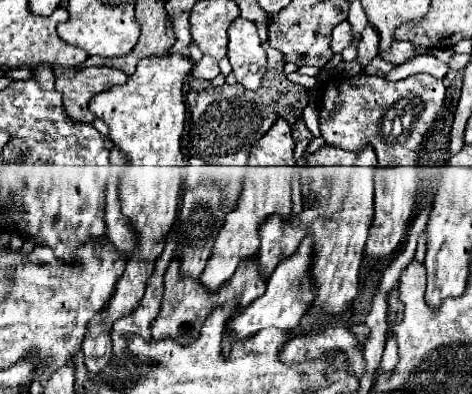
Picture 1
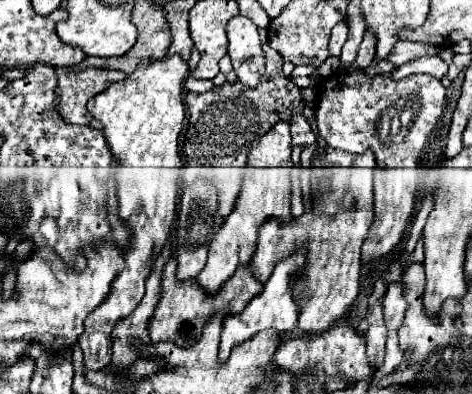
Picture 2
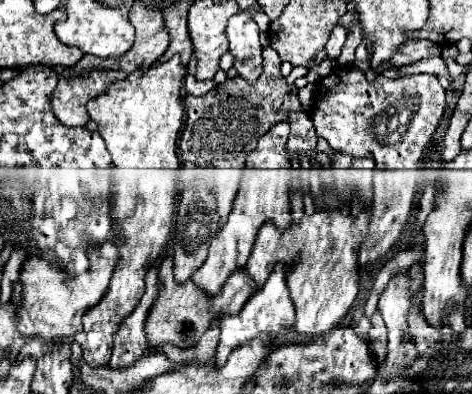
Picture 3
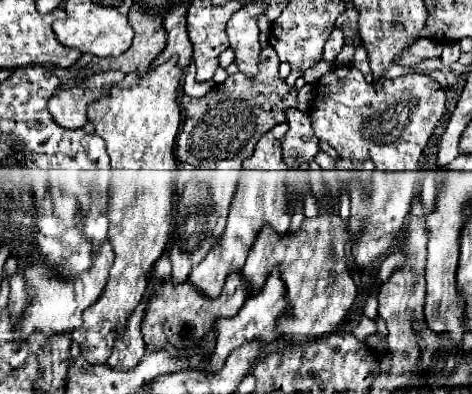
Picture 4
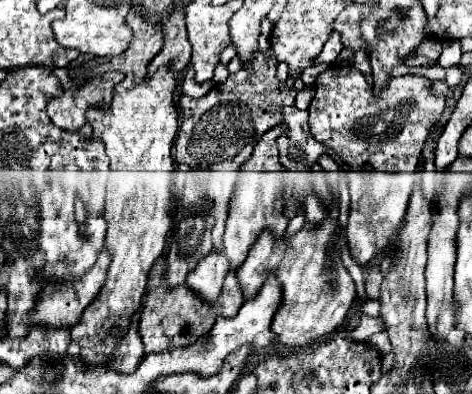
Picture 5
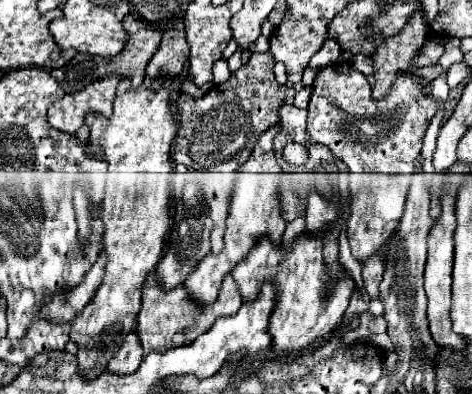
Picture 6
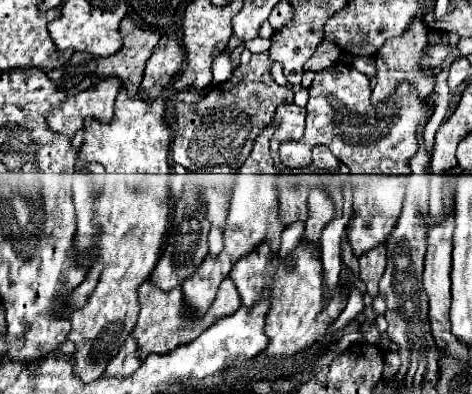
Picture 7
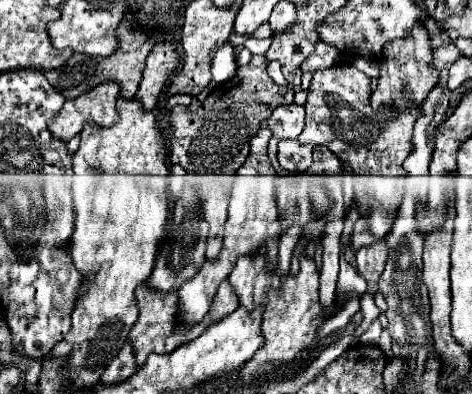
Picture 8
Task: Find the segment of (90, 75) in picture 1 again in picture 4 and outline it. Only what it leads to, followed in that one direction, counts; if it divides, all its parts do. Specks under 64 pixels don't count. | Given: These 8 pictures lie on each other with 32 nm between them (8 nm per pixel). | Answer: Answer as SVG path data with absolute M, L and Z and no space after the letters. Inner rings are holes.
M100 72L74 86L60 84L48 102L48 110L60 126L82 128L88 122L86 106L102 96L108 96L108 88L112 88L112 84L122 78L124 72Z

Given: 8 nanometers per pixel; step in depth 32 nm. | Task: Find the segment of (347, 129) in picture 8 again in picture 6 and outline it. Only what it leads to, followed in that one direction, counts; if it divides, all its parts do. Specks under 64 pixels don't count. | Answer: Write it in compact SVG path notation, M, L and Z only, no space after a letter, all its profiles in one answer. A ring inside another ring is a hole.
M352 66L324 68L316 76L312 90L314 92L308 106L310 140L328 146L350 172L414 172L414 162L420 154L424 132L434 114L442 108L442 102L434 100L432 94L422 92L420 80L408 76L394 82L392 100L374 100L366 76L356 72ZM386 108L392 108L392 116L398 112L396 128L386 124ZM288 144L284 148L284 158L294 164L294 166L300 166L300 164L306 164L308 160L308 150L304 148L304 144Z

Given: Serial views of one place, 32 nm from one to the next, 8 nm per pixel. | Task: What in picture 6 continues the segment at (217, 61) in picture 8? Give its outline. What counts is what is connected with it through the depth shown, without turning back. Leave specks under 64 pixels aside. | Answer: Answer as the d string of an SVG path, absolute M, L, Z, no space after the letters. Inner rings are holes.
M218 60L214 64L214 84L220 84L224 80L228 80L230 76L230 70L228 70L228 62L226 60Z

